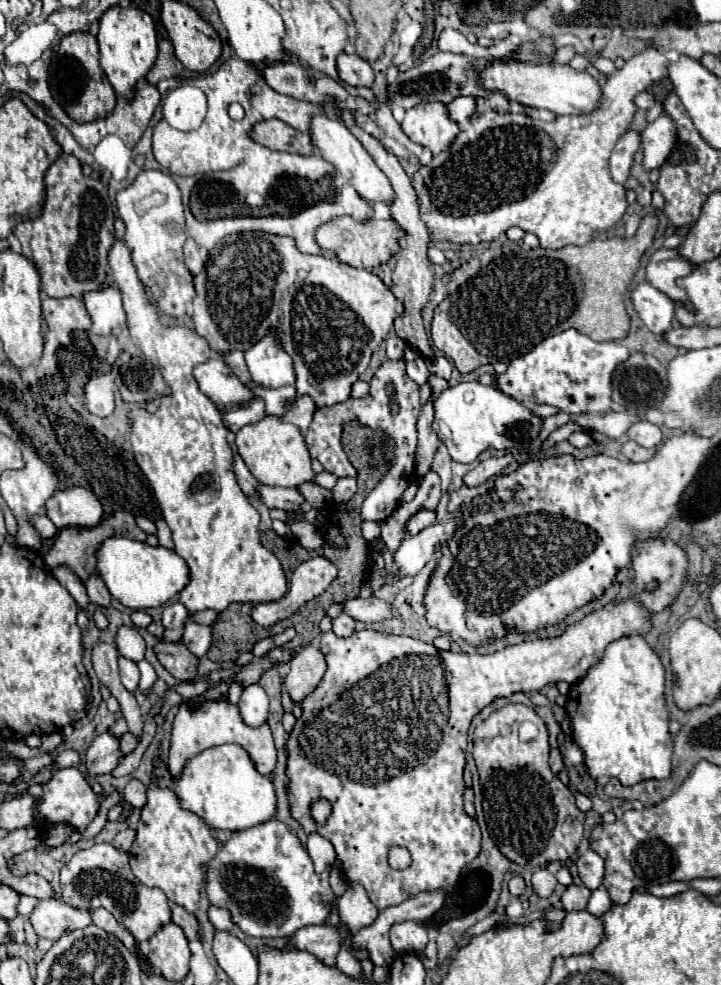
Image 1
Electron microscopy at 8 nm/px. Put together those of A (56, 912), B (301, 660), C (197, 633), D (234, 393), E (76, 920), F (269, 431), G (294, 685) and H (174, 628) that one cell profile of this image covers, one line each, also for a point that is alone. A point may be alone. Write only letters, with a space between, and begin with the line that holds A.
A E
B G
C
D
F
H

